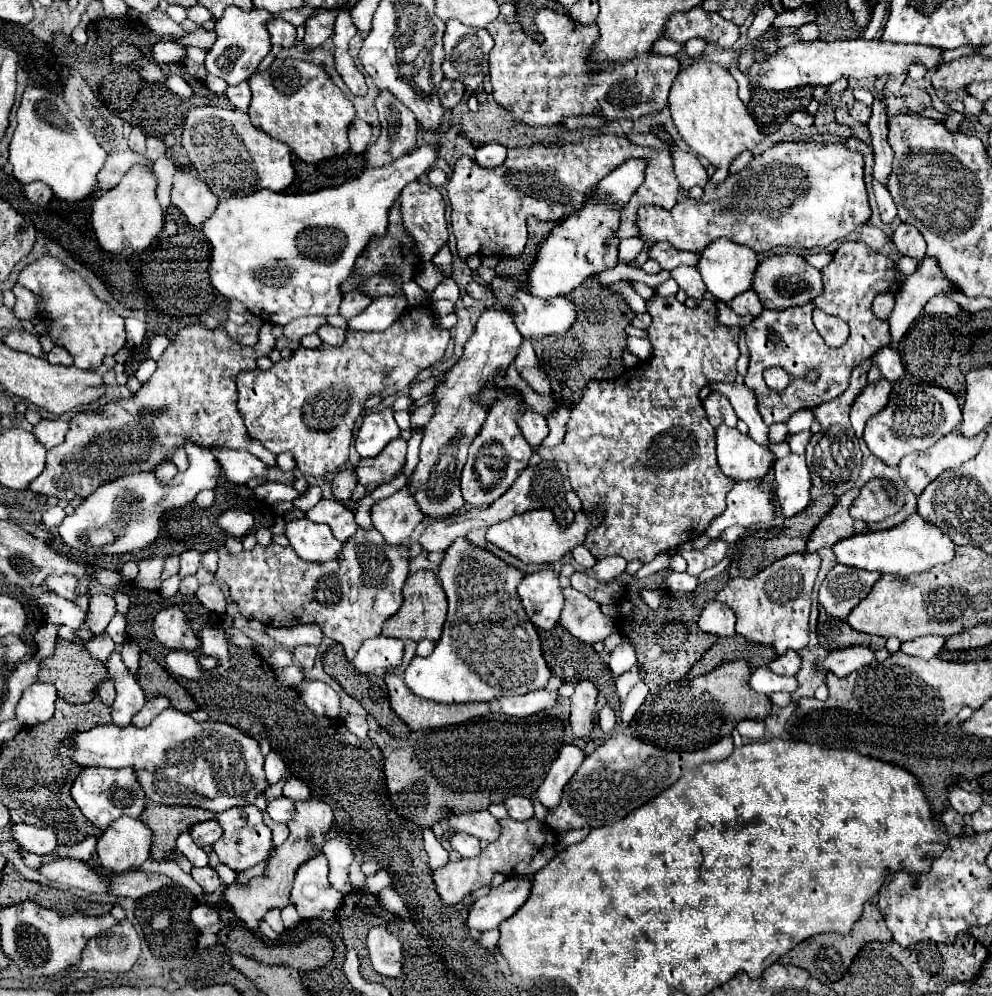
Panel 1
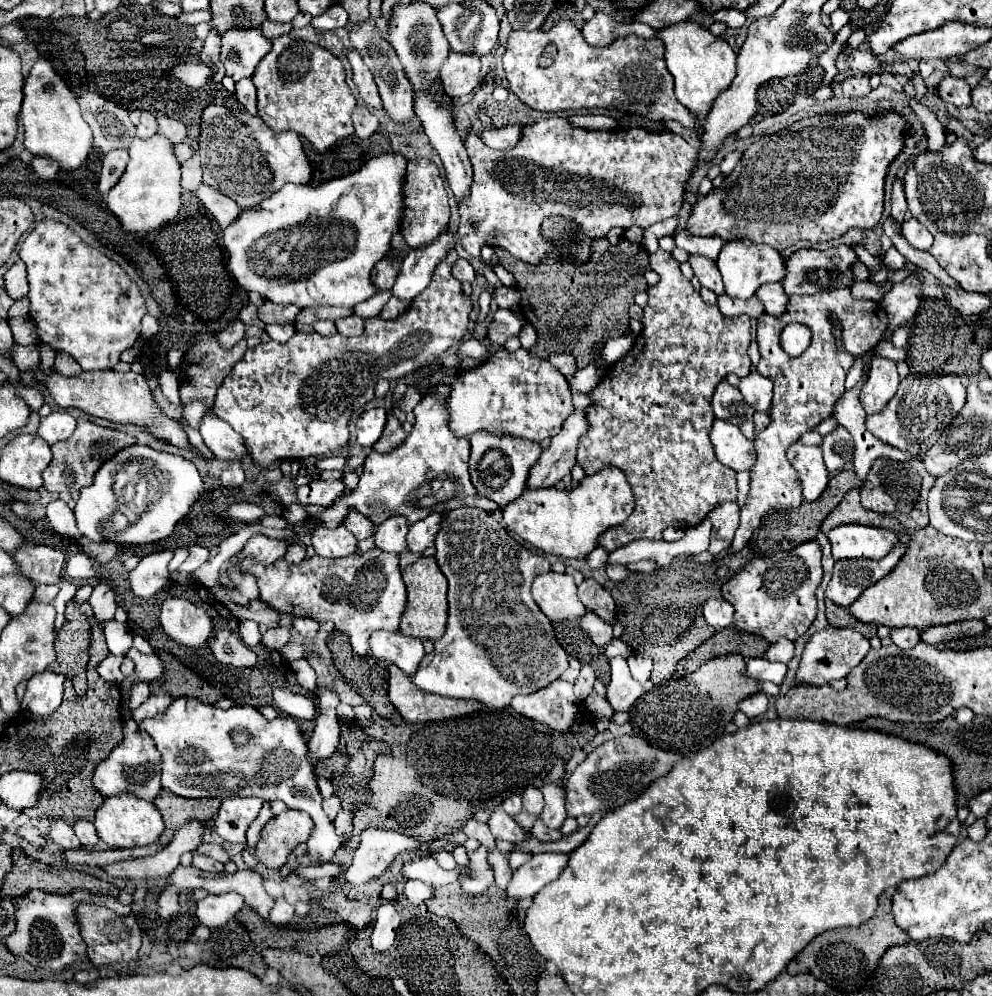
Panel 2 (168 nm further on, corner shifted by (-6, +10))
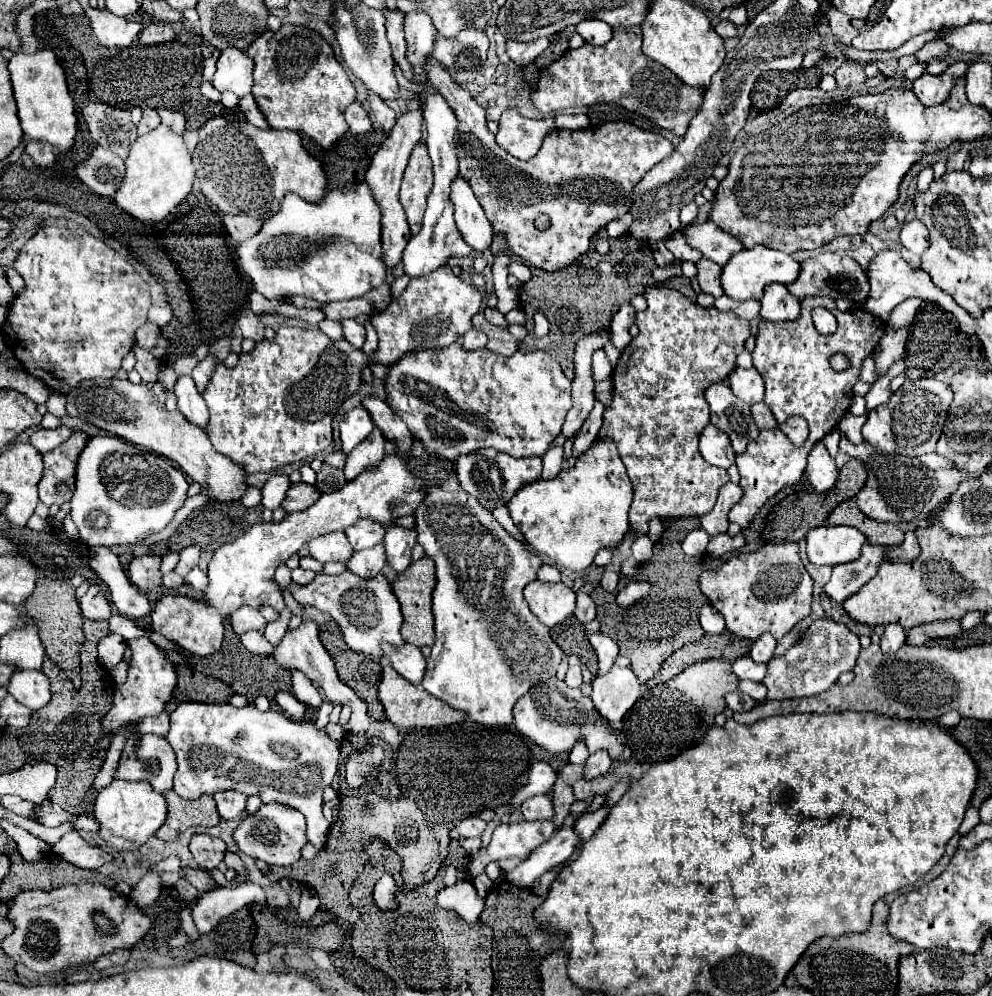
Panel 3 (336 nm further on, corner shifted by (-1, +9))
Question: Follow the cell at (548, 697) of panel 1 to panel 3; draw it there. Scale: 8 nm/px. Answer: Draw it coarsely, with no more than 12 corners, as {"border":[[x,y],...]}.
{"border":[[549,679],[513,709],[519,733],[559,755],[589,753],[623,753],[579,687]]}

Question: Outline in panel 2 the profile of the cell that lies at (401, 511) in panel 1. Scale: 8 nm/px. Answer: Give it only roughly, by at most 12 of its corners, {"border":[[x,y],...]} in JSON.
{"border":[[390,516],[376,532],[376,546],[404,552],[408,520]]}

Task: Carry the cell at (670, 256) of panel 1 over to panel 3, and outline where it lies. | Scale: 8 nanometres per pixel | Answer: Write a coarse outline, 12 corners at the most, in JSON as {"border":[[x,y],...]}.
{"border":[[713,221],[683,229],[691,247],[717,265],[743,249]]}

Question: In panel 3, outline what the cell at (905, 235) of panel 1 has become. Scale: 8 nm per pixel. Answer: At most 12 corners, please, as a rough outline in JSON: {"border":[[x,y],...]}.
{"border":[[919,219],[905,223],[901,243],[911,253],[923,255],[929,231]]}

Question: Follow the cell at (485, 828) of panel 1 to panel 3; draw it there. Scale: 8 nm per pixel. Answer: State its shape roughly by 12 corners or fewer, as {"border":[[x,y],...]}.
{"border":[[553,821],[497,825],[489,849],[469,863],[473,877],[491,861],[525,859],[555,833]]}

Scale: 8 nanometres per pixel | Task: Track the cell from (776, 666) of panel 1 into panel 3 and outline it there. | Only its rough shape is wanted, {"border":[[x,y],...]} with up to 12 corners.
{"border":[[763,633],[753,641],[749,655],[755,663],[773,657],[777,641]]}

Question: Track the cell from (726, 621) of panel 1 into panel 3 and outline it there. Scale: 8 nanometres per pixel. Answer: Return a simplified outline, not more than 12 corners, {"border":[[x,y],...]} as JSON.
{"border":[[711,605],[701,607],[699,623],[705,633],[725,631],[725,619]]}

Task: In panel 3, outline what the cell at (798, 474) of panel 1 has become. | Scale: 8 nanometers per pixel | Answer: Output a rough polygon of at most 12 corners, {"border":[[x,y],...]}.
{"border":[[819,441],[805,469],[815,491],[831,489],[839,479],[835,459]]}

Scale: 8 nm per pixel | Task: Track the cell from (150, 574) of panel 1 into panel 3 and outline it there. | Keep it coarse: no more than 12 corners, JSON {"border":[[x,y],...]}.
{"border":[[161,557],[129,563],[129,581],[143,593],[161,587]]}

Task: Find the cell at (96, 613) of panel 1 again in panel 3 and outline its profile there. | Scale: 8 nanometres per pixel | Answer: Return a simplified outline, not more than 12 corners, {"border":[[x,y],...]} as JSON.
{"border":[[93,583],[79,599],[83,617],[109,619],[113,613],[103,587]]}

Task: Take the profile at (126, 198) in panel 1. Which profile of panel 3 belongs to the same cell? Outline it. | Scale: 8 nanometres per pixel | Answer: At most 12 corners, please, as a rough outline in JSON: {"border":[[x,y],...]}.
{"border":[[141,135],[113,199],[161,221],[193,187],[183,135]]}

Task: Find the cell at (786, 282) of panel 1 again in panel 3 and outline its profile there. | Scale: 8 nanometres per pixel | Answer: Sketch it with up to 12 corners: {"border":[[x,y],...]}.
{"border":[[841,253],[801,263],[789,291],[863,303],[865,271]]}

